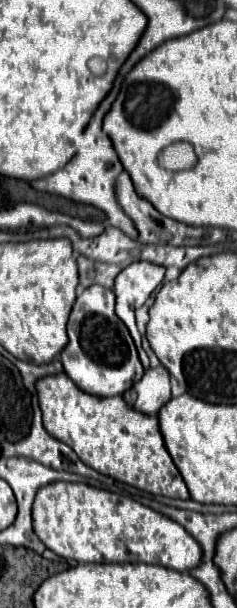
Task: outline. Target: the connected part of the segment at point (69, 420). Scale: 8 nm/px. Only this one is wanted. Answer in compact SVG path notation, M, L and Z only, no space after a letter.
M66 374L46 376L36 382L44 428L48 434L68 444L90 468L118 482L130 484L150 494L188 500L188 488L174 466L160 432L156 416L134 410L122 396L100 398L82 392Z

